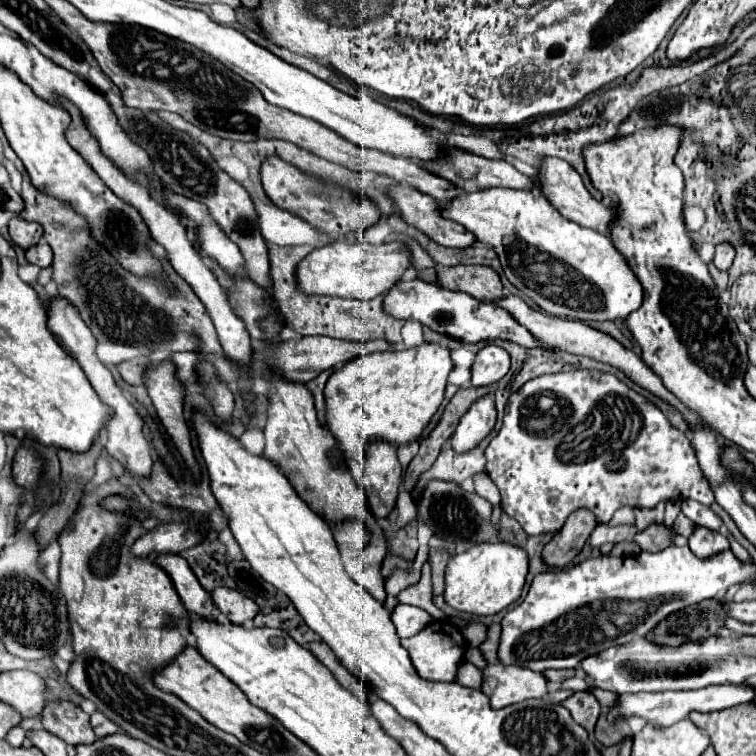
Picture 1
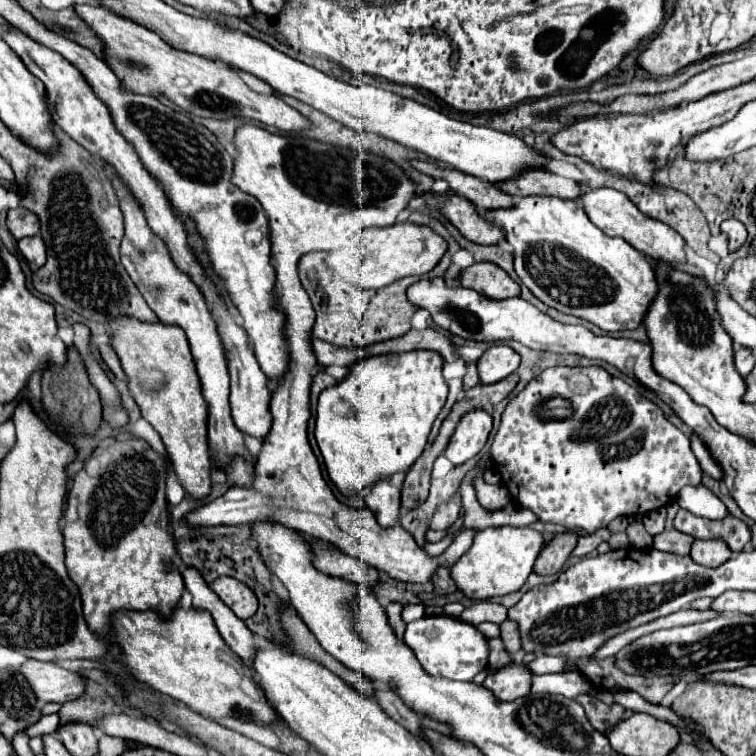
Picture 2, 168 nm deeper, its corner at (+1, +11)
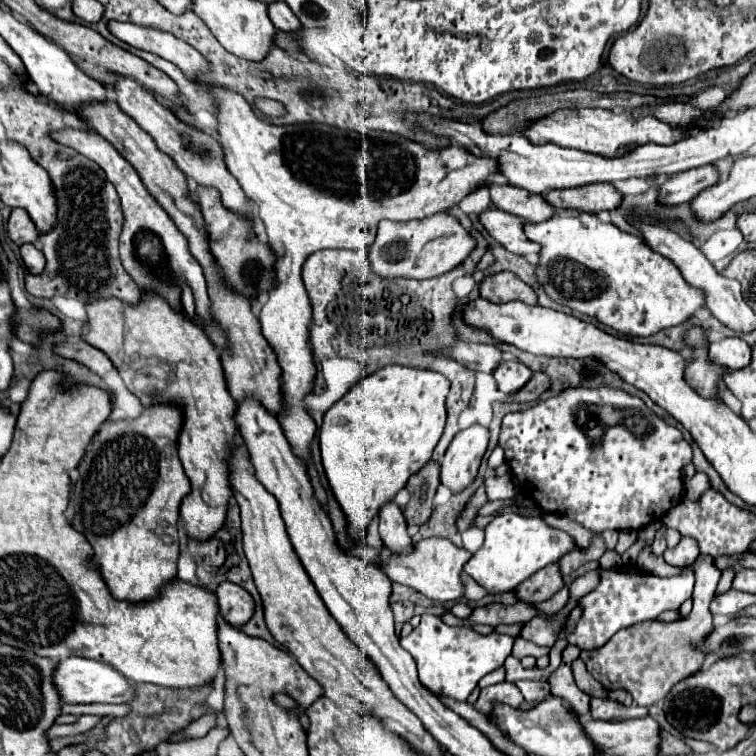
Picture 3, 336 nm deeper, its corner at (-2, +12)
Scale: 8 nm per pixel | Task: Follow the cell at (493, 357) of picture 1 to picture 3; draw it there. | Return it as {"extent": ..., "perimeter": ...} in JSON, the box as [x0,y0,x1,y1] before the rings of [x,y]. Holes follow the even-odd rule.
{"extent":[492,360,532,394],"perimeter":[[[504,360],[504,364],[500,364],[500,368],[492,372],[492,376],[498,384],[498,390],[504,394],[510,394],[510,392],[520,390],[528,382],[532,372],[520,360]]]}

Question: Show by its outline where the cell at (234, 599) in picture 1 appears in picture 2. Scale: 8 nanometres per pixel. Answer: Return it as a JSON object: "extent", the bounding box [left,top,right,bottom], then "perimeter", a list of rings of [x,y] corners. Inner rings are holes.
{"extent":[211,577,257,619],"perimeter":[[[219,577],[213,581],[211,589],[219,595],[219,599],[239,617],[239,619],[249,619],[257,611],[257,597],[255,593],[241,581],[233,577]]]}

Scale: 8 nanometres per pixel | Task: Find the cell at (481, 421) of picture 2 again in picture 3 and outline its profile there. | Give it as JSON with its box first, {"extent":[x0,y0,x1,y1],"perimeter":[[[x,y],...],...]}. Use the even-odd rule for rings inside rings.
{"extent":[440,424,488,492],"perimeter":[[[480,424],[460,430],[442,458],[440,482],[446,484],[452,492],[460,492],[462,488],[466,488],[478,472],[482,456],[488,448],[488,438],[488,428]]]}

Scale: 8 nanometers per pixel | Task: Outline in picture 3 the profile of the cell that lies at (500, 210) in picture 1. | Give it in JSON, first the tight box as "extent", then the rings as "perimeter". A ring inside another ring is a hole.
{"extent":[524,208,704,336],"perimeter":[[[574,208],[556,210],[550,220],[540,224],[524,222],[524,234],[528,240],[540,244],[540,260],[536,264],[536,280],[548,294],[548,298],[576,310],[584,316],[622,332],[626,336],[650,336],[662,328],[678,326],[686,322],[700,306],[704,306],[704,294],[688,286],[682,280],[678,268],[658,252],[650,250],[644,240],[630,232],[622,232],[614,224],[604,224],[592,212],[580,212]]]}

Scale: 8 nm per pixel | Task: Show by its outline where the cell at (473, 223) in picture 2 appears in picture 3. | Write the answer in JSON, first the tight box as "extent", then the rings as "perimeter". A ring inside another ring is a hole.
{"extent":[478,208,540,254],"perimeter":[[[486,208],[478,214],[480,224],[486,228],[486,232],[498,242],[502,244],[508,252],[514,254],[530,254],[530,252],[538,252],[540,246],[526,240],[524,232],[522,232],[522,220],[508,214],[508,212],[500,212],[498,208]]]}

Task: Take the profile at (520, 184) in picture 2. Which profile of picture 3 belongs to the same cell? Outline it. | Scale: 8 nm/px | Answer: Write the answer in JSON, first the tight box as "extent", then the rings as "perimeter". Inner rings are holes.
{"extent":[542,184,622,212],"perimeter":[[[586,184],[580,188],[560,188],[542,194],[552,208],[578,208],[584,212],[600,212],[600,210],[614,210],[622,196],[612,184]]]}

